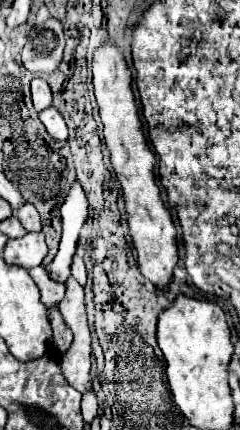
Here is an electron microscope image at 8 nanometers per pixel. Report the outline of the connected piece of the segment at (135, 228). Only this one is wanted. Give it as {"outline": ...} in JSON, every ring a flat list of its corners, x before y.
{"outline":[[104,42,94,52,92,76,100,118,104,126,104,138,110,148,110,160,116,170,116,178,120,182,122,196,126,202,132,244,138,252,138,266,142,276,150,280,158,292,162,292,172,282,174,268,178,264,178,234,172,222,172,214,170,210,166,210,154,180,156,158,150,152,142,132,142,122,132,94,132,74,122,52,114,42]]}

